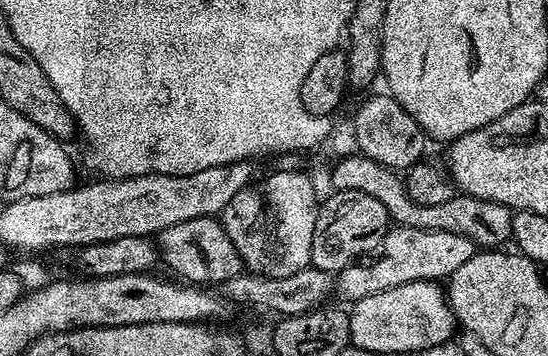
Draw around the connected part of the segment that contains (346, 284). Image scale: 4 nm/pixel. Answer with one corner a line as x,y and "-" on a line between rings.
393,226
385,236
383,251
380,254
364,262
349,264
342,272
336,273
335,292
336,295
349,300
348,302
356,302
371,294
383,294
383,290
395,290
395,286
403,286
407,282
441,282
455,274
455,270
459,270
459,266
469,261
478,250
471,238
463,238
463,234
451,234
447,230

